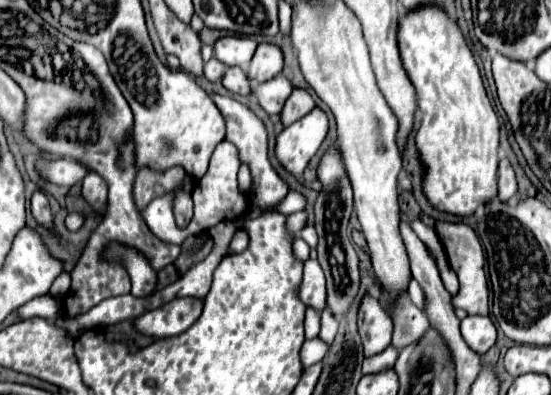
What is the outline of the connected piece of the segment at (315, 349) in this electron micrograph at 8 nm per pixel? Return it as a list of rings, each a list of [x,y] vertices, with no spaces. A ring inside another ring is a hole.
[[[316,337],[316,339],[310,339],[310,341],[306,341],[306,343],[302,345],[300,361],[302,361],[304,367],[310,367],[310,365],[314,365],[314,363],[320,363],[322,357],[326,355],[326,351],[328,351],[328,345],[324,345],[322,339],[318,339],[318,337]]]

